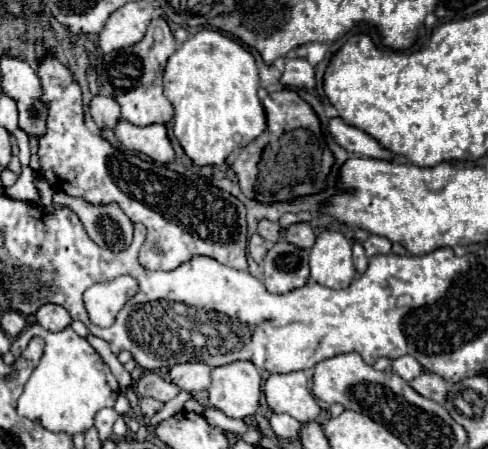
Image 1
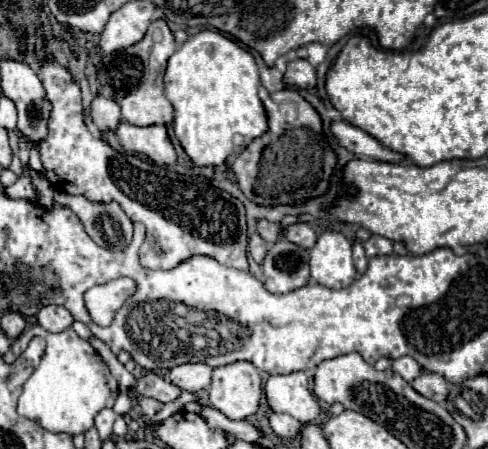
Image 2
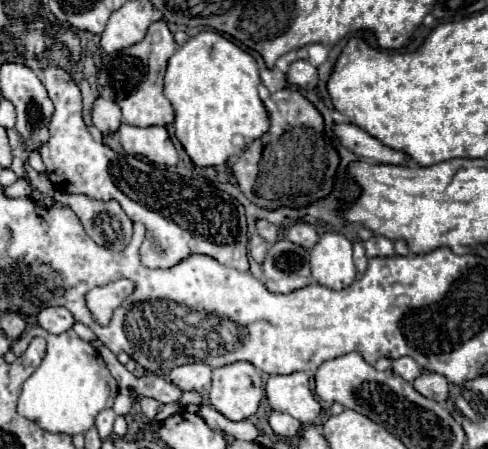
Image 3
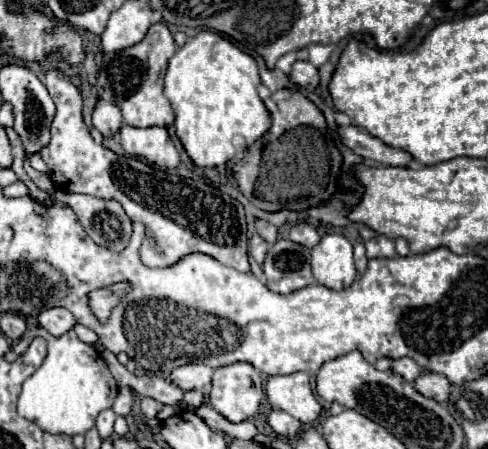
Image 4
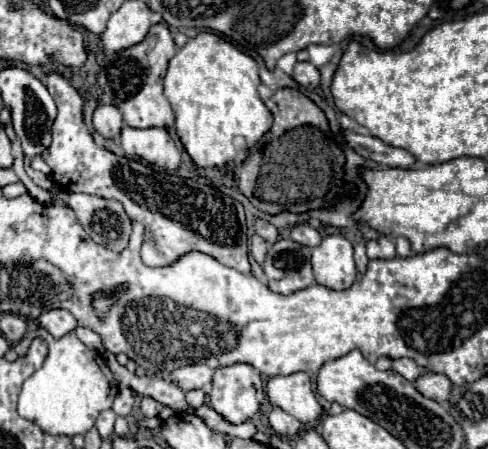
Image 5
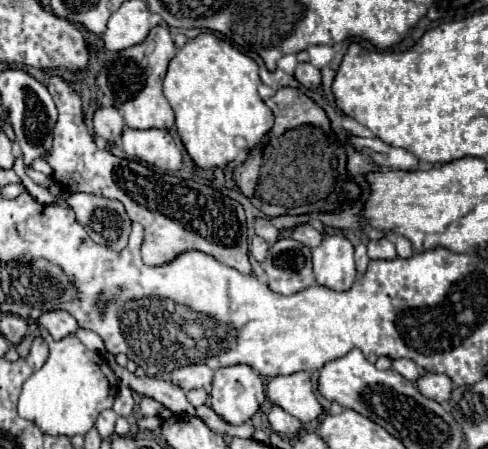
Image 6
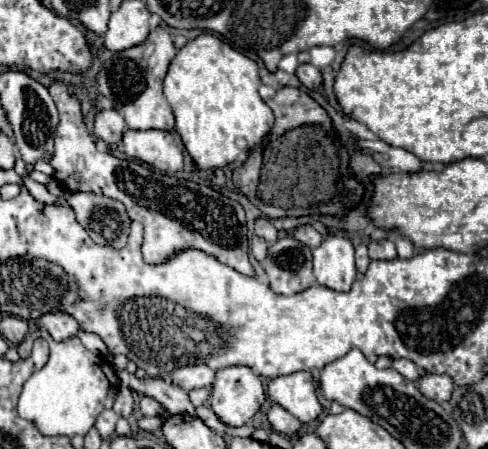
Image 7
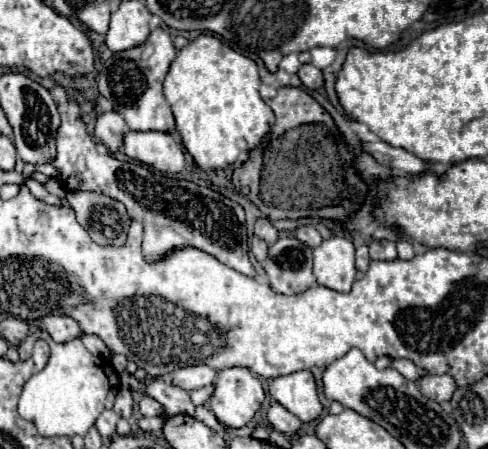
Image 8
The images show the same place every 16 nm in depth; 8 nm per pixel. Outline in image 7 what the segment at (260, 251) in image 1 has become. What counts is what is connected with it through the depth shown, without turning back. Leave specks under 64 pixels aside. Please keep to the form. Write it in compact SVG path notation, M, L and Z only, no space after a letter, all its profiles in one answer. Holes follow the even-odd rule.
M254 236L254 238L252 238L252 246L250 246L250 250L252 250L254 258L256 258L258 262L262 262L262 260L266 258L266 252L268 252L268 244L266 244L264 240L260 240L258 236Z

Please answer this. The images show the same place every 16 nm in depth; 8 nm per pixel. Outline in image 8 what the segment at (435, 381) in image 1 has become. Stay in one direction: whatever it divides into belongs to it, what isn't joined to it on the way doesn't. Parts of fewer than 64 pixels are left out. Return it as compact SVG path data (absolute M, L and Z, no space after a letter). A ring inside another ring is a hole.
M426 374L418 380L420 384L420 390L424 392L424 396L428 396L430 400L436 400L436 402L444 402L444 400L450 400L454 390L458 388L456 380L448 374L442 374L442 376L434 376L434 374Z

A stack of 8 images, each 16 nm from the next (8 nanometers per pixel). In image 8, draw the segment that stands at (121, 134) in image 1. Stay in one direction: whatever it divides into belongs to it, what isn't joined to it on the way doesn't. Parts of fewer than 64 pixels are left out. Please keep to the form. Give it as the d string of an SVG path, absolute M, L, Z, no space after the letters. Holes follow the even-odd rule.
M128 132L124 136L124 154L164 174L178 174L184 170L182 148L164 132Z

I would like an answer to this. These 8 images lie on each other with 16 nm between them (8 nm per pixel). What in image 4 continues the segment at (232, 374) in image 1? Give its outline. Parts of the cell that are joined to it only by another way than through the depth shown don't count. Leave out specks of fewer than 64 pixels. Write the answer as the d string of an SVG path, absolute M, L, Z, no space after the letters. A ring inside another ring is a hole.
M246 362L216 368L210 404L230 422L244 422L258 412L264 398L260 372Z

